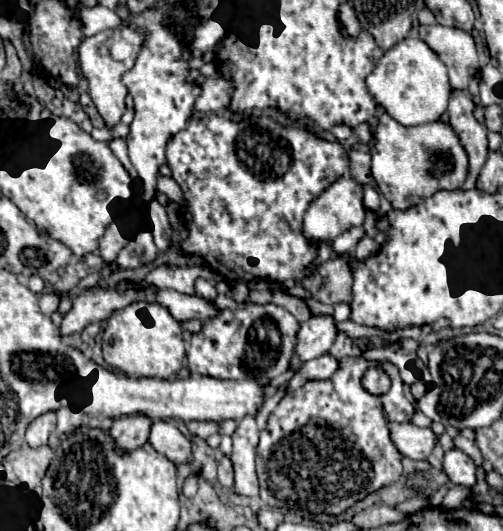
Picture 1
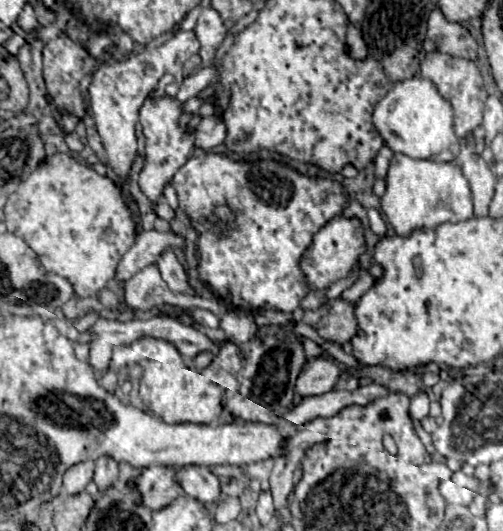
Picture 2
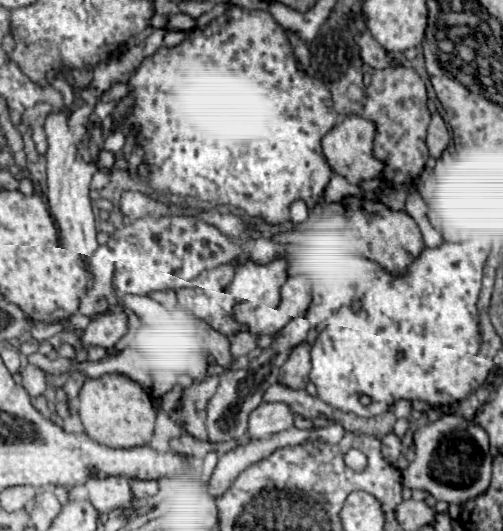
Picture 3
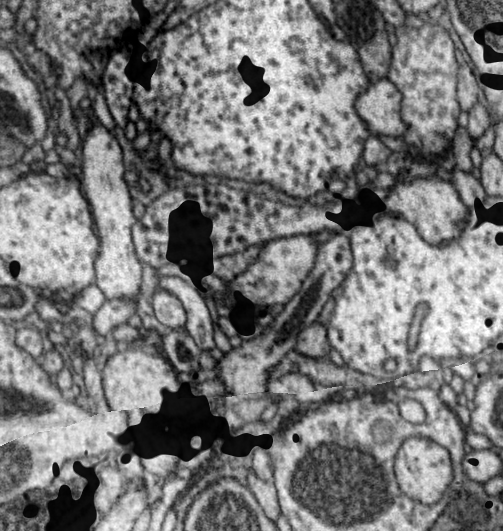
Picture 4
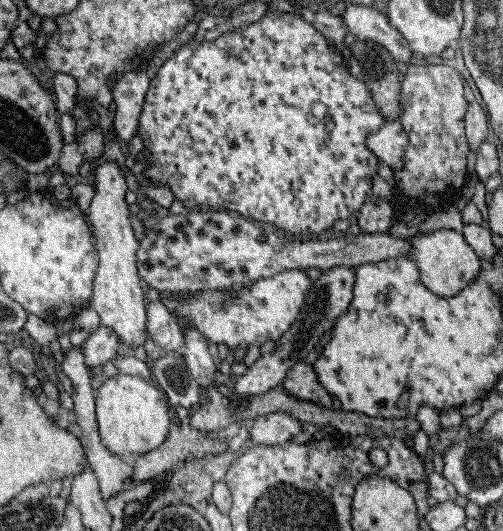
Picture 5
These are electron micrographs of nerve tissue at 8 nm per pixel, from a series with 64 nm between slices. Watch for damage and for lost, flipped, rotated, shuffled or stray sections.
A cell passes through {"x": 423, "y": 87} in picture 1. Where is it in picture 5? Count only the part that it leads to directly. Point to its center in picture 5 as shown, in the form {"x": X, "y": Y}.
{"x": 389, "y": 144}

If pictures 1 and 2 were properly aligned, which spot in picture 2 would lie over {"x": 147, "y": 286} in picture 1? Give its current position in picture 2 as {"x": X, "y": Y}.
{"x": 154, "y": 319}

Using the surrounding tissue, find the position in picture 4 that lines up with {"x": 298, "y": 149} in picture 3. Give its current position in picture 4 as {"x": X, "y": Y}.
{"x": 330, "y": 113}

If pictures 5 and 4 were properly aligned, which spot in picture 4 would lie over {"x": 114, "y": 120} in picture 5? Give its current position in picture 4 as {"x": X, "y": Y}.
{"x": 105, "y": 97}

